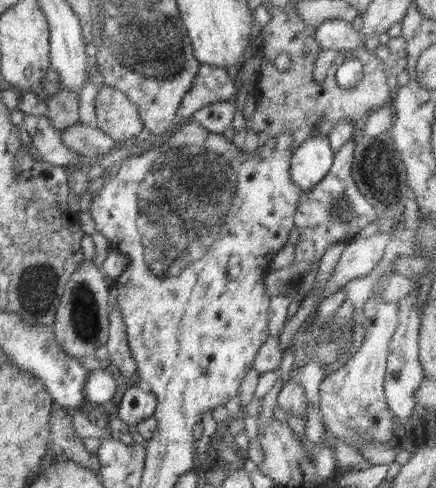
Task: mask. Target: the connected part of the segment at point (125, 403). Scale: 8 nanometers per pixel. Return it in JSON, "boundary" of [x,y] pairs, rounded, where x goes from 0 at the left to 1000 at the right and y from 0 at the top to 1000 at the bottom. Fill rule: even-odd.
{"boundary":[[[335,791],[287,793],[278,799],[268,852],[305,877],[323,861],[349,855],[358,834],[358,809]]]}

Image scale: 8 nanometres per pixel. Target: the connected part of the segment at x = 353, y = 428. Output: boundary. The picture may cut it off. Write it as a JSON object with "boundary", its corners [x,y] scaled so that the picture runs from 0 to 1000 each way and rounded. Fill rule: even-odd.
{"boundary":[[[849,611],[835,623],[830,668],[839,678],[830,709],[791,748],[752,764],[732,791],[732,838],[750,881],[812,918],[846,906],[911,908],[904,879],[908,852],[894,840],[878,793],[894,697],[915,662],[915,625]]]}

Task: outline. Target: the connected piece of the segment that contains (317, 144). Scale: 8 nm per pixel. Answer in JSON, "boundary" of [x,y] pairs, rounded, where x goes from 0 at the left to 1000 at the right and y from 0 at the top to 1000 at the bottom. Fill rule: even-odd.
{"boundary":[[[743,277],[709,281],[679,303],[663,340],[667,367],[693,393],[706,393],[729,377],[764,334],[766,309]]]}

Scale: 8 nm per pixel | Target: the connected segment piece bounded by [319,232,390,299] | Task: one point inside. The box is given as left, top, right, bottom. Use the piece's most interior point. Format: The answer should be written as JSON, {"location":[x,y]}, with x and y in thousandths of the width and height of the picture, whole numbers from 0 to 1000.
{"location":[826,523]}

